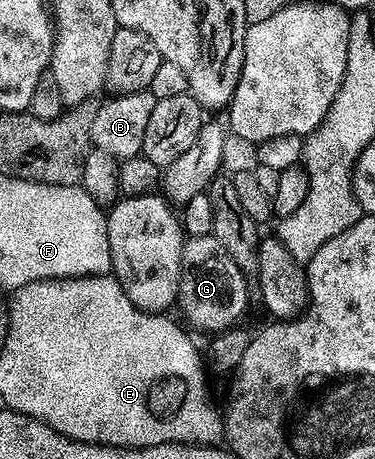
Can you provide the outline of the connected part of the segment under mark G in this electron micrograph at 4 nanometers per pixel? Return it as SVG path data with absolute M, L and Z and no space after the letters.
M211 235L190 237L186 240L181 256L181 278L177 301L185 317L197 329L225 331L245 313L245 304L251 293L250 278L231 258L225 256L223 247Z

